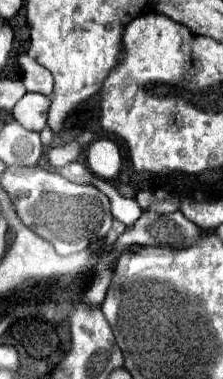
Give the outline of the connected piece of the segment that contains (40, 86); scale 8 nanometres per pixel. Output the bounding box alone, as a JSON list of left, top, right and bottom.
[19,54,53,96]

